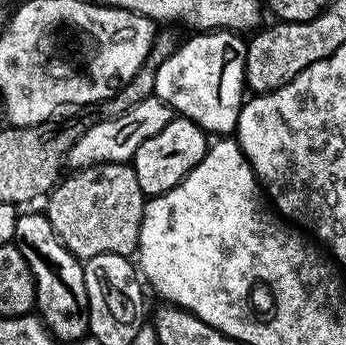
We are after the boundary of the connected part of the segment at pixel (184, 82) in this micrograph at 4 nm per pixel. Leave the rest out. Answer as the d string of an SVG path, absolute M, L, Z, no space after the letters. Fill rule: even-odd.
M200 31L188 42L177 44L174 52L158 67L155 96L166 102L181 117L188 117L209 135L228 135L235 130L240 107L246 100L244 64L248 41L236 31Z

